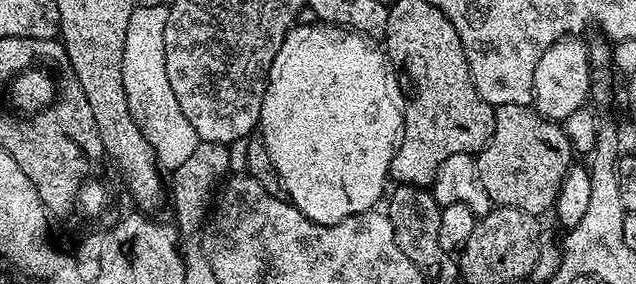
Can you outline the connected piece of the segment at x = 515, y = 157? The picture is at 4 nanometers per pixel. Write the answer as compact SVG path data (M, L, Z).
M508 103L494 110L494 133L476 154L480 183L495 206L543 215L553 210L558 192L572 164L565 128L538 114L530 105Z

